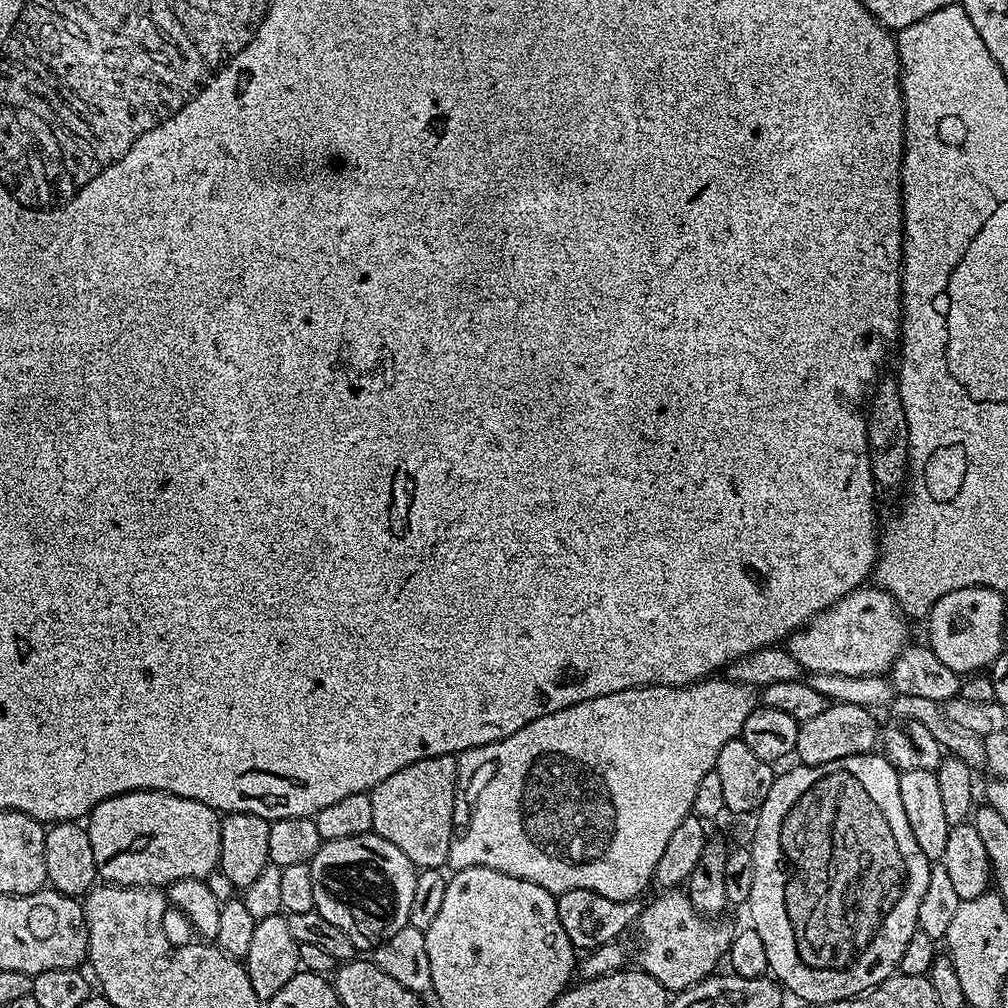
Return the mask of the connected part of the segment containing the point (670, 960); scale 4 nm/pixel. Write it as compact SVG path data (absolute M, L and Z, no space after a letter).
M680 890L665 891L638 912L634 931L640 935L640 949L634 952L639 971L650 974L669 993L675 994L702 982L713 975L727 957L734 928L723 924L723 919L703 916Z

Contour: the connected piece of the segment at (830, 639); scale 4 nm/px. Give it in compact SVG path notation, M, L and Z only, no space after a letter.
M861 586L833 602L830 607L823 608L804 627L796 629L788 637L786 647L790 658L794 658L805 673L833 678L876 678L891 669L893 658L909 643L907 623L909 621L889 592L875 586Z

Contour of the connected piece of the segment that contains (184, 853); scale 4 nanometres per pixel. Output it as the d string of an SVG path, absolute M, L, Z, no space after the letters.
M127 792L114 798L106 798L106 802L98 802L98 806L94 806L94 810L89 812L86 817L90 846L94 850L97 877L99 877L104 884L115 884L122 888L163 889L169 884L174 884L186 878L203 880L212 872L217 871L220 862L220 843L222 842L222 834L220 833L221 819L221 813L217 812L215 808L206 806L202 802L194 802L190 798L176 796L172 792Z

